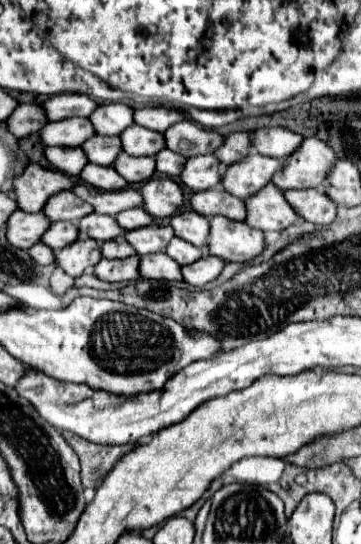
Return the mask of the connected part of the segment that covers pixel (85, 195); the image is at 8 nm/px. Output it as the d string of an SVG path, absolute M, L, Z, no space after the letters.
M78 182L76 186L70 188L70 192L74 192L80 200L88 202L94 208L94 212L108 214L108 216L116 216L122 210L142 206L142 198L138 198L138 192L132 188L118 190L118 192L102 192L98 188L86 186L84 182Z

